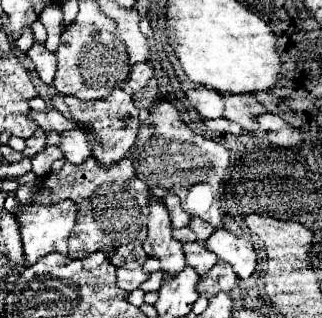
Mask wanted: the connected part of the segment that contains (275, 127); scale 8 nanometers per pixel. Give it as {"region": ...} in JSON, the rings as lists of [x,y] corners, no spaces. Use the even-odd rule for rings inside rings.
{"region":[[[262,113],[260,117],[256,117],[256,121],[258,121],[258,129],[252,135],[266,137],[276,147],[290,147],[290,145],[298,145],[300,143],[300,137],[302,137],[300,129],[290,127],[278,115]]]}

